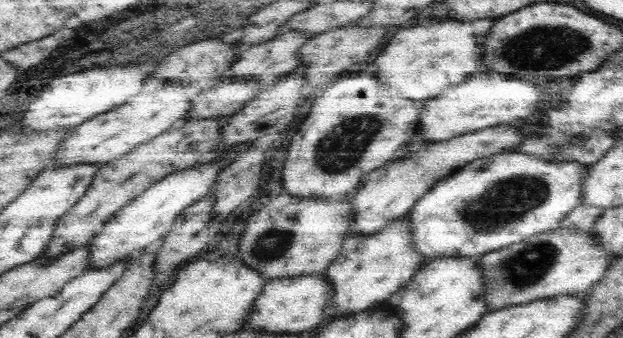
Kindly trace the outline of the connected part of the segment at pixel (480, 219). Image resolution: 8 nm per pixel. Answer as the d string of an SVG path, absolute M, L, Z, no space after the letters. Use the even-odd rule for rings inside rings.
M521 151L499 153L497 157L483 157L481 161L471 161L465 167L457 171L454 175L445 177L437 182L407 213L405 217L409 226L411 226L411 240L415 244L415 250L423 253L424 259L431 260L435 258L458 258L458 257L479 257L484 253L489 253L508 245L519 243L528 237L536 236L540 233L552 232L561 228L561 221L567 217L569 211L581 205L581 191L583 191L583 179L587 175L587 166L577 161L545 161L537 156L529 155Z

